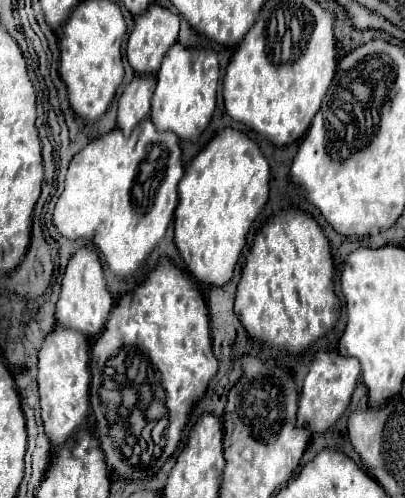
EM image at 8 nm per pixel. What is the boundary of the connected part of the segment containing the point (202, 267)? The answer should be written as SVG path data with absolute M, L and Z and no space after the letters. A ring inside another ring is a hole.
M225 129L185 169L175 211L175 245L187 271L205 285L225 285L245 247L255 217L269 199L271 167L247 135Z

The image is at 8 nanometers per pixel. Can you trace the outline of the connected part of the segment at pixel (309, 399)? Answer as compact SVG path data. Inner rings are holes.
M319 351L303 383L299 411L297 411L297 425L309 429L311 433L325 433L329 427L333 427L349 407L359 375L361 375L361 367L357 359L343 357L333 351Z

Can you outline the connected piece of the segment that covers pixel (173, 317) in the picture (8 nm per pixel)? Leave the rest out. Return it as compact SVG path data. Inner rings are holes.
M161 259L159 265L149 273L149 277L137 289L133 289L131 293L123 295L117 301L117 305L109 313L105 331L101 333L101 337L95 341L95 345L91 349L91 361L93 361L91 363L91 409L93 409L95 421L97 421L95 435L97 435L97 441L101 443L101 451L107 459L107 465L111 465L123 479L131 479L131 481L149 479L151 475L155 475L161 469L161 461L167 461L175 453L175 449L181 441L183 427L187 425L189 411L205 395L209 381L213 379L213 375L219 369L219 361L213 353L213 341L211 341L211 331L209 331L209 311L207 311L207 305L205 305L197 285L191 281L191 277L181 273L169 259Z

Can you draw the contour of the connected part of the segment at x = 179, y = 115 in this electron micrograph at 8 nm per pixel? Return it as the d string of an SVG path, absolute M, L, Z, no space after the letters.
M175 43L163 57L151 103L151 121L161 131L173 131L181 141L195 143L209 125L217 103L219 63L215 51L185 49Z

